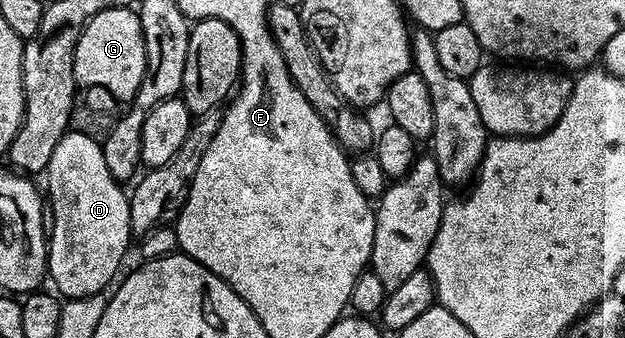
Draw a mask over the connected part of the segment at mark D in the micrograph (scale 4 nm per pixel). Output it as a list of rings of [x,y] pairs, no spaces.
[[[69,130],[57,142],[53,155],[47,163],[47,200],[52,208],[55,225],[53,234],[48,237],[47,276],[57,288],[56,293],[64,299],[88,298],[102,293],[102,289],[112,280],[132,243],[131,223],[129,222],[129,198],[120,181],[113,178],[105,163],[102,143],[88,135]]]

